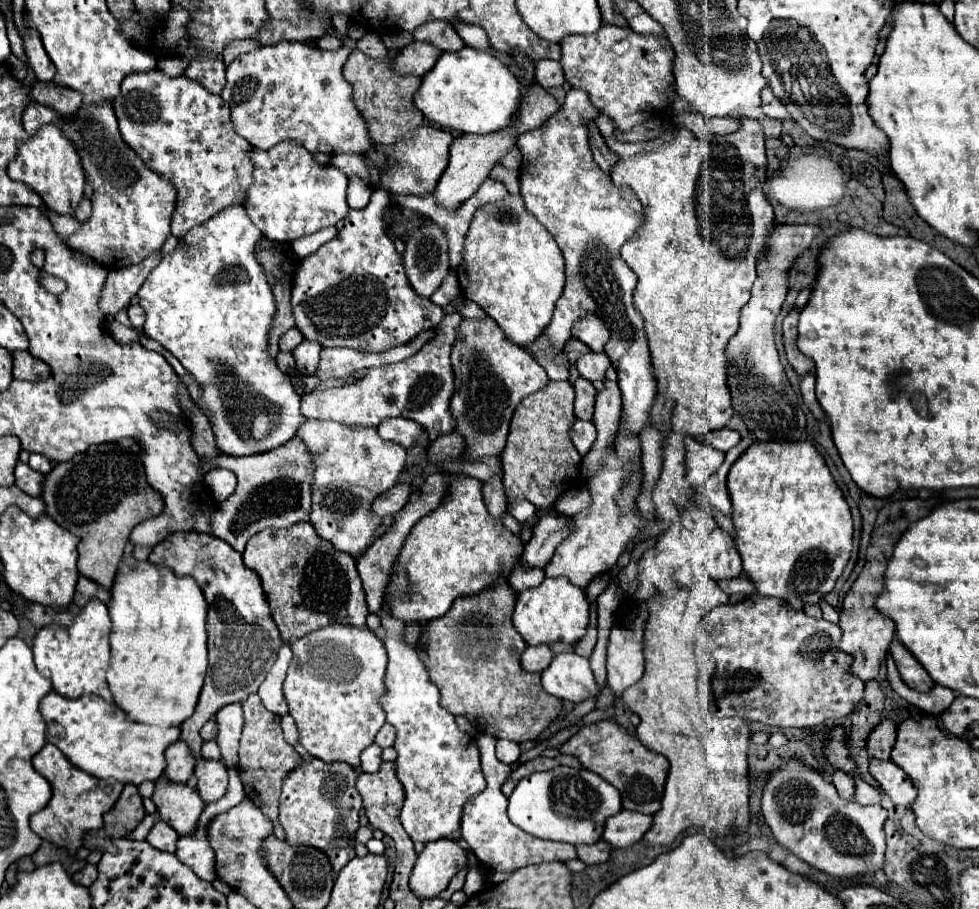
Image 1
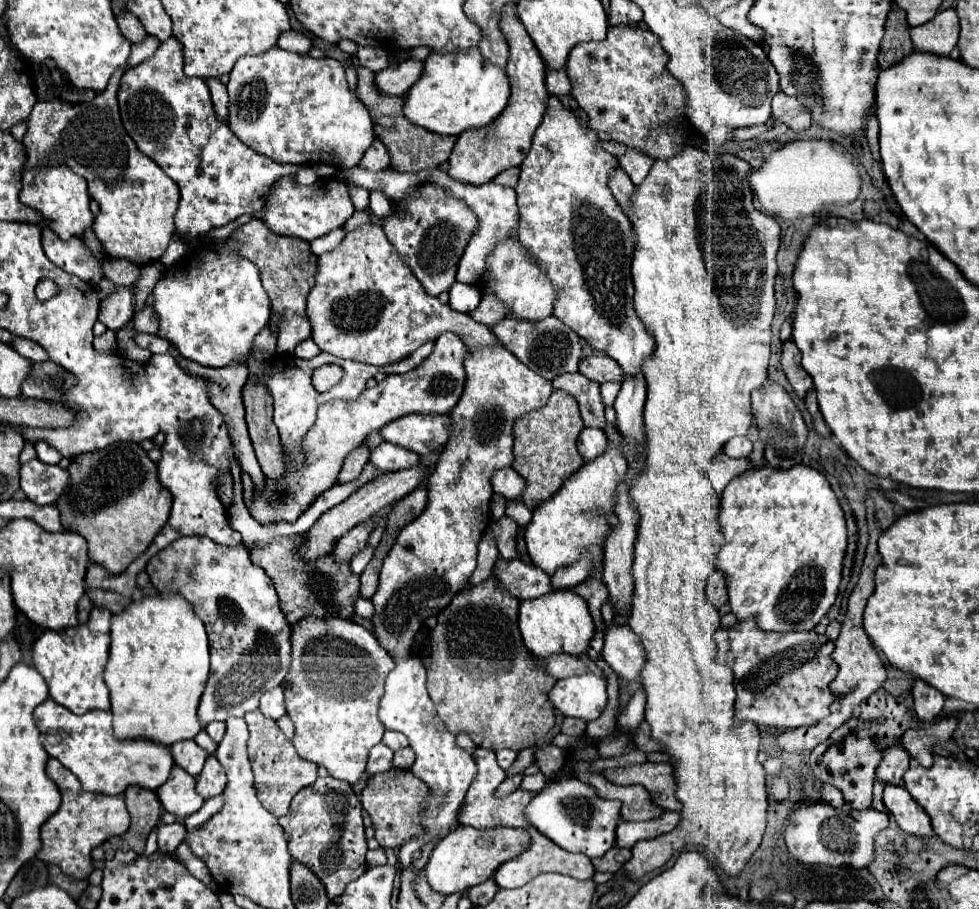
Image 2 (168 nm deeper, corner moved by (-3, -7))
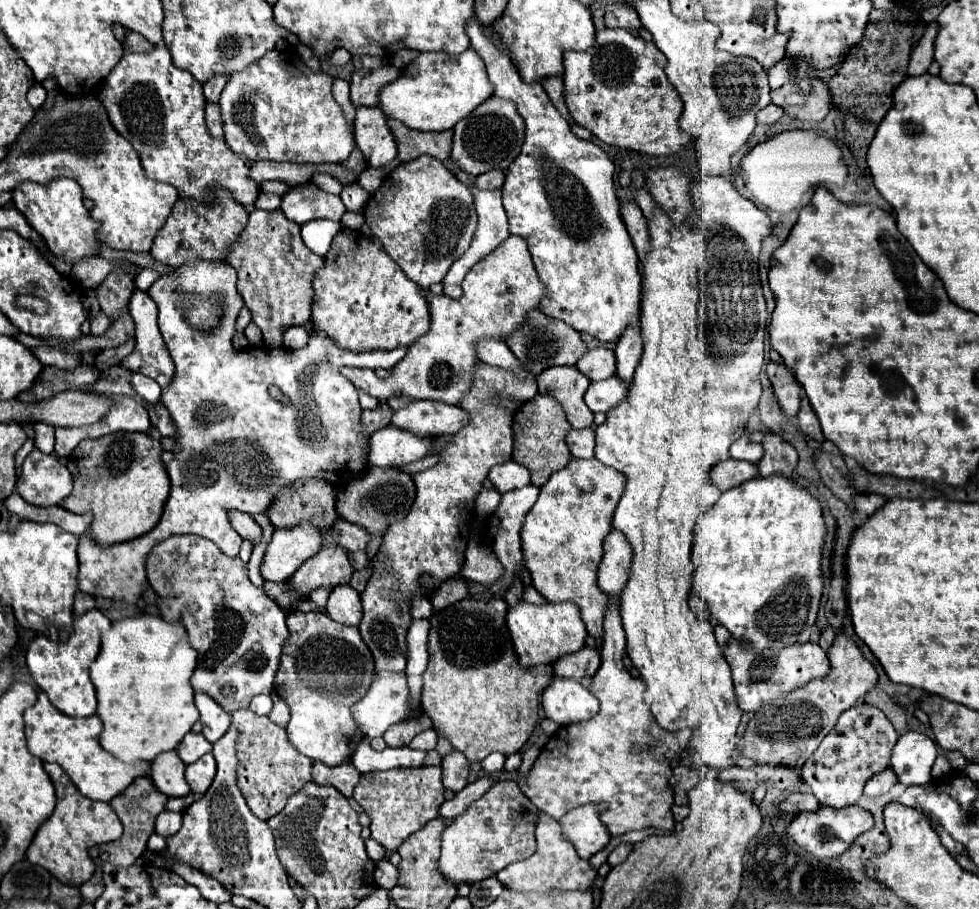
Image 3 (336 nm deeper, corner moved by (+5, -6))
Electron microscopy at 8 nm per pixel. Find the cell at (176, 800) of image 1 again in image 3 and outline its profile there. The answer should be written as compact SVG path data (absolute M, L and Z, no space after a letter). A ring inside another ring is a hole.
M175 751L161 753L151 761L151 779L167 797L185 797L191 793L185 781L185 763Z

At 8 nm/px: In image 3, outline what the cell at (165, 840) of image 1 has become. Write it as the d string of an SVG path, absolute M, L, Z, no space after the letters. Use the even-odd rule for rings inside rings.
M163 811L159 817L157 817L157 825L155 825L155 831L163 837L171 837L175 835L179 829L181 829L181 823L183 823L183 813L175 813L175 811Z

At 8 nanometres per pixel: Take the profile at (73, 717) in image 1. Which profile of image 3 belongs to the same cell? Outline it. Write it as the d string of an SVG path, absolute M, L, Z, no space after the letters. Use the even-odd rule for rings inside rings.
M39 693L39 699L33 707L25 711L25 735L27 735L27 749L31 755L39 757L41 761L59 763L77 785L77 789L89 797L91 801L111 801L119 793L123 793L139 775L147 775L149 763L123 763L109 755L99 745L99 733L103 725L97 715L91 717L69 717L57 711L45 693Z

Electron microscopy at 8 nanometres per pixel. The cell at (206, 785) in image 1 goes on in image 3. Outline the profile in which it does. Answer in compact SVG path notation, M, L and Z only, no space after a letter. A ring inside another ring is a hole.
M207 753L207 755L203 755L199 761L187 765L185 779L187 779L191 791L193 791L195 795L203 795L203 793L209 789L209 785L213 783L215 771L217 771L217 765L215 765L213 753Z

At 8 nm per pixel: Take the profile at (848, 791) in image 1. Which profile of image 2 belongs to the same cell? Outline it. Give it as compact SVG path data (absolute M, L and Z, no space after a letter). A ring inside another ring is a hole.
M827 784L827 786L821 788L821 800L827 802L827 804L831 804L831 806L835 806L837 810L841 810L841 808L845 806L845 800L843 800L841 790L837 790L837 788L831 786L831 784Z

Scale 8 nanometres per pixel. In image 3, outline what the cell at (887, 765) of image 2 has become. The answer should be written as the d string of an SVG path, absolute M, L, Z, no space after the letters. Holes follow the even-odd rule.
M885 769L883 773L877 773L875 777L871 777L871 781L867 781L865 795L879 797L879 795L887 793L895 783L897 783L895 781L895 773L891 773L891 769Z

